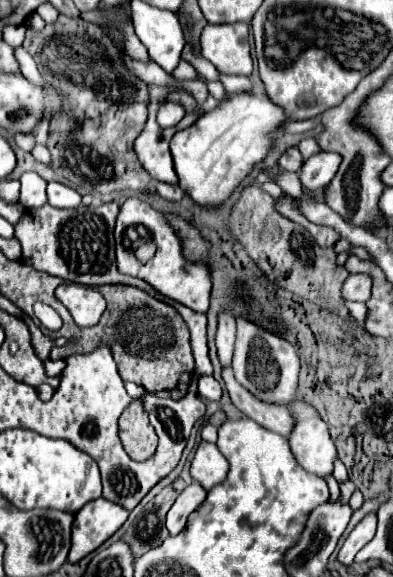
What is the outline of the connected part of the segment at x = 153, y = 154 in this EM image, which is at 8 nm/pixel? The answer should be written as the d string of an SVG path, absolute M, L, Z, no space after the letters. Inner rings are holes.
M148 84L148 120L144 130L140 132L140 136L134 140L134 152L142 164L142 168L146 168L146 172L166 184L178 184L176 172L174 172L174 164L172 164L172 156L168 150L168 140L174 136L174 132L179 129L191 126L198 118L195 112L187 113L184 118L173 128L160 128L156 124L156 112L160 102L164 100L173 88L166 86L160 88L156 84Z

